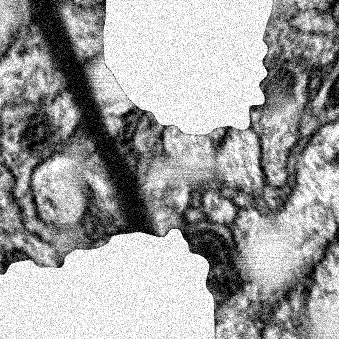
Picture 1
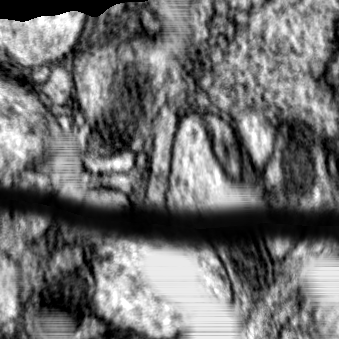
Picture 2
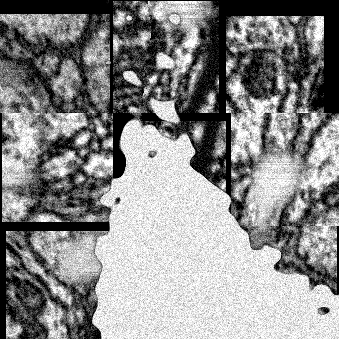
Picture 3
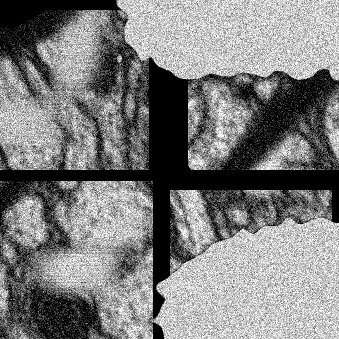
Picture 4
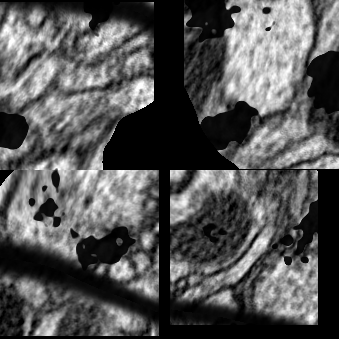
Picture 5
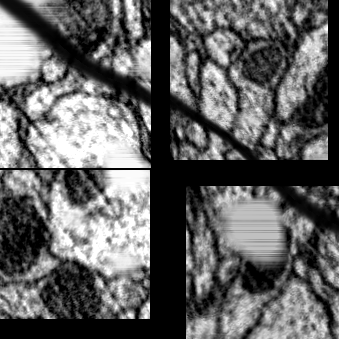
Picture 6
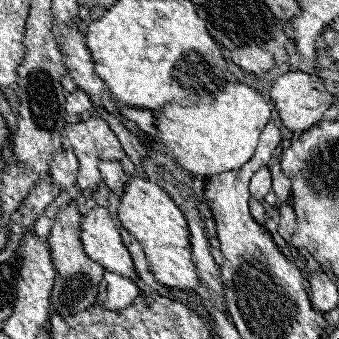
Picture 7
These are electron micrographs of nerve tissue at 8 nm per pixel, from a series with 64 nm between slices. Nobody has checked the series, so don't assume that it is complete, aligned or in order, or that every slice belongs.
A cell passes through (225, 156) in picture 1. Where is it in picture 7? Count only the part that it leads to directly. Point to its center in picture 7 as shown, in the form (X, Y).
(99, 235)

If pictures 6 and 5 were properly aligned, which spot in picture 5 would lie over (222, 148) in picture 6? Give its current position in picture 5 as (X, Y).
(47, 40)

